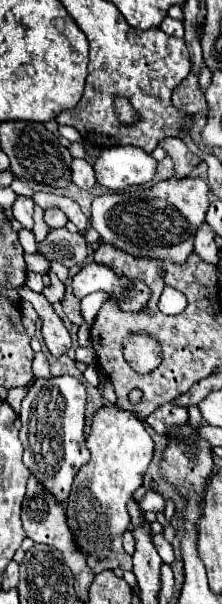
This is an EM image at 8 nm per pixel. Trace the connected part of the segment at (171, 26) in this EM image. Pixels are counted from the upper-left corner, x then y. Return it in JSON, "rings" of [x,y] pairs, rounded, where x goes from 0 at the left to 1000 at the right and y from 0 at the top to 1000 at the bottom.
{"rings":[[[743,28],[716,45],[725,45],[752,58],[779,58],[779,61],[815,61],[815,65],[824,65],[824,58],[833,58],[824,38],[797,35],[797,31],[770,31],[770,28]]]}

